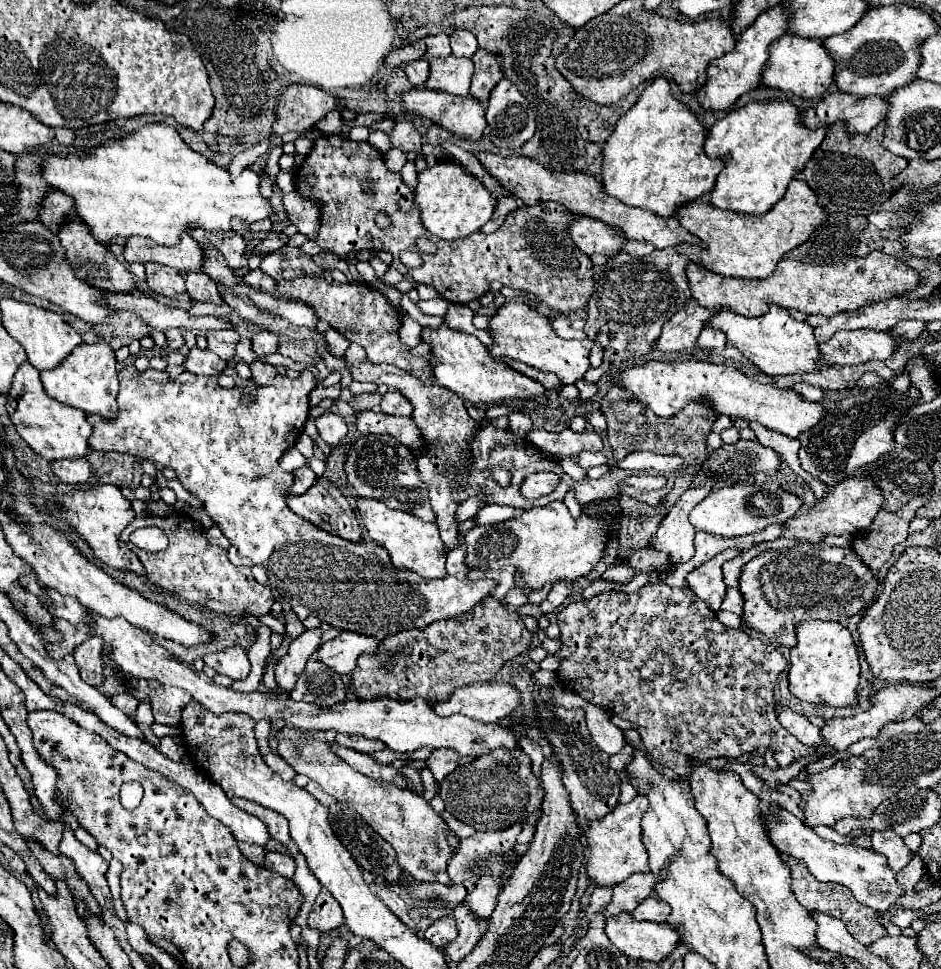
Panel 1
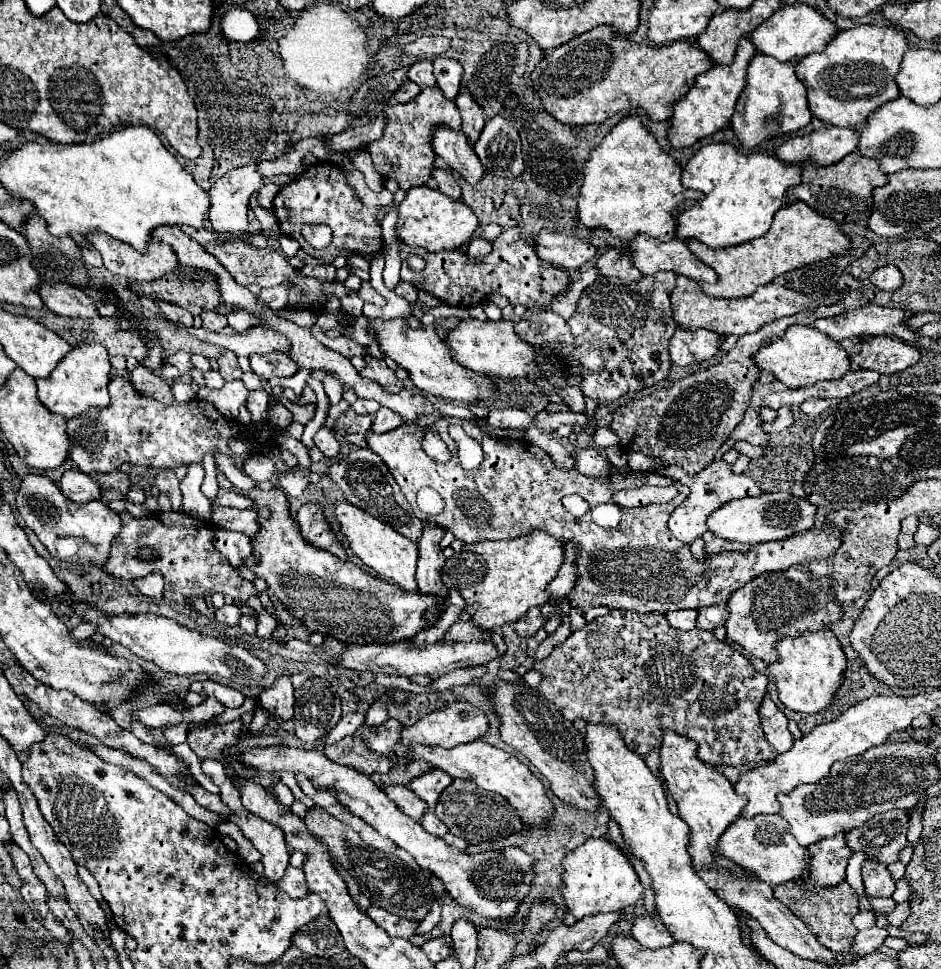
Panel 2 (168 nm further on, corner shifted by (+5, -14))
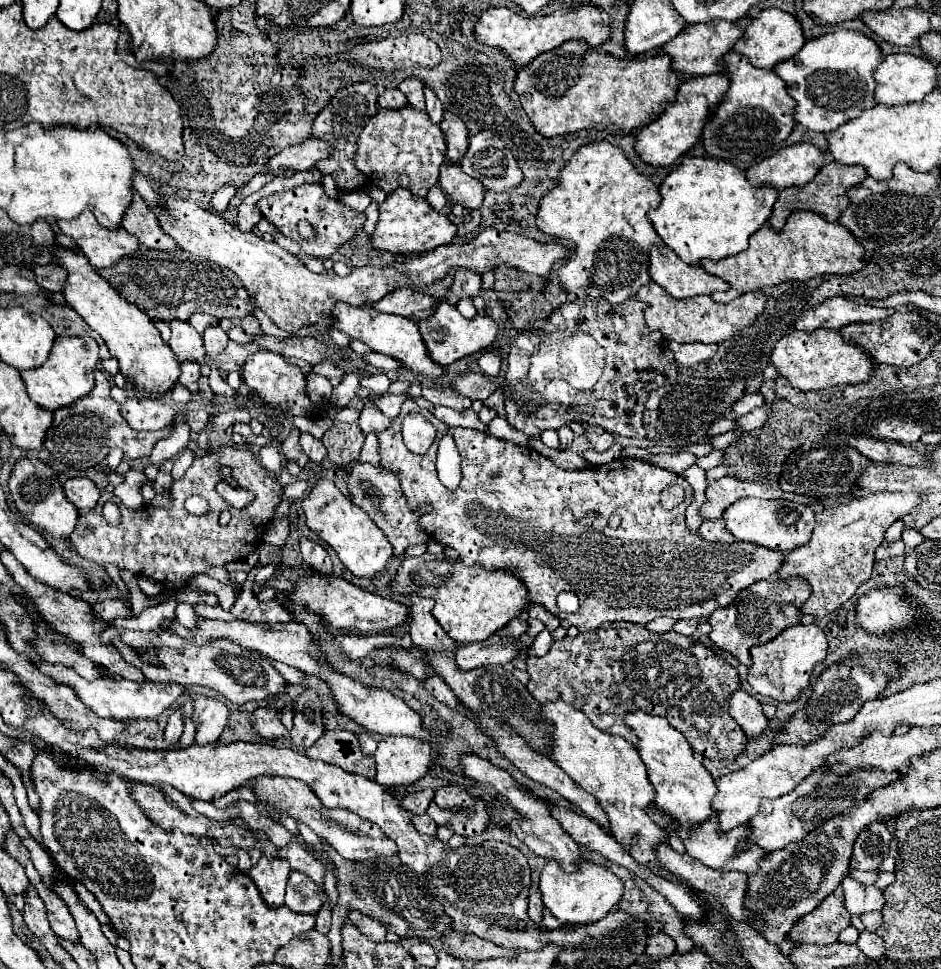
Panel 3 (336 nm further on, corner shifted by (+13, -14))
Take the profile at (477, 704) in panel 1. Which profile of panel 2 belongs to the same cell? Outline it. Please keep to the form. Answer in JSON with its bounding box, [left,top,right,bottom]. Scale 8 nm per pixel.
[395,701,489,763]

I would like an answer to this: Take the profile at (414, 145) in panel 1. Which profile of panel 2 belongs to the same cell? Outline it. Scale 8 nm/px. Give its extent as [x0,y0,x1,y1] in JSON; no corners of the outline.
[367,85,461,191]

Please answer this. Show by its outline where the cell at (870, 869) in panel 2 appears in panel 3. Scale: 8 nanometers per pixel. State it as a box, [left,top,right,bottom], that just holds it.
[841,875,885,917]

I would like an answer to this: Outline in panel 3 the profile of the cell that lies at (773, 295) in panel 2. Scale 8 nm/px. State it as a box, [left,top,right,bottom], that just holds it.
[635,283,767,343]

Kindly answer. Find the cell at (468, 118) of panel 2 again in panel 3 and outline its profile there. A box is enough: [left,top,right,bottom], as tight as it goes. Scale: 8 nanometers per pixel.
[439,113,467,163]

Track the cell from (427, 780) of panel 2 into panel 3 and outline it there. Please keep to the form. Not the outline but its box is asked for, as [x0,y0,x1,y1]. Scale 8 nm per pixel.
[401,789,435,815]

